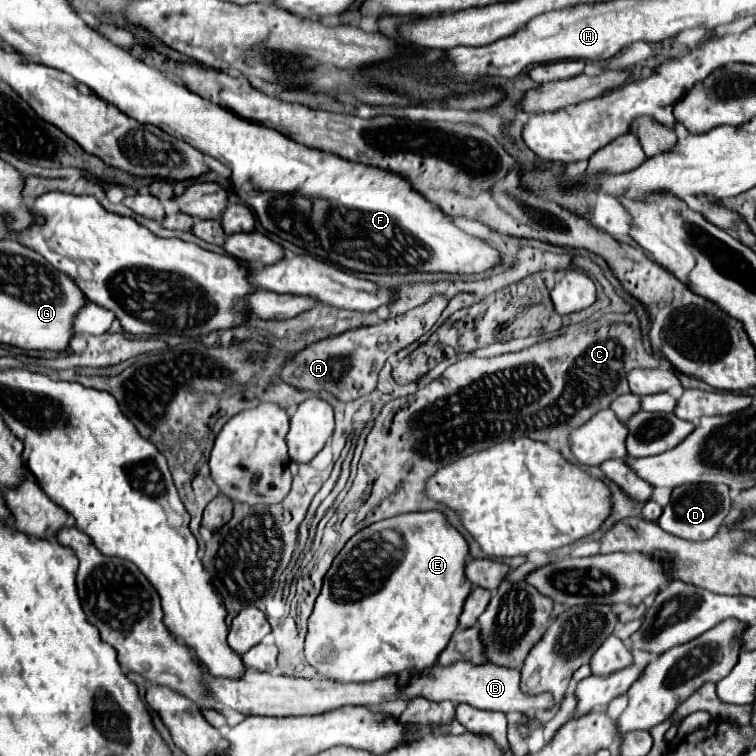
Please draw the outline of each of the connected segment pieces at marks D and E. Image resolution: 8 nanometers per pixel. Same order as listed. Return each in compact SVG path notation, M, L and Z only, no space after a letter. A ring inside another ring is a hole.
M681 485L673 489L671 501L669 505L663 509L661 519L657 521L661 525L661 529L665 529L671 535L677 537L687 537L689 541L707 541L709 537L713 537L723 519L727 517L727 513L731 511L731 497L729 497L729 487L727 485ZM713 493L715 493L715 501L713 501Z
M415 511L415 513L389 517L389 519L373 523L373 525L365 527L363 531L359 531L357 535L353 535L345 543L341 553L335 557L331 569L325 575L321 595L317 597L315 611L309 619L309 633L307 633L307 639L305 639L305 657L307 657L307 661L313 667L317 667L317 671L323 677L329 677L329 679L335 679L335 681L341 681L341 683L349 683L349 681L363 683L363 681L373 681L373 679L379 679L379 677L385 677L385 675L391 675L391 673L399 675L401 681L405 681L405 677L409 677L409 673L419 673L419 671L427 669L429 665L435 665L439 653L447 647L453 631L457 629L459 615L463 611L463 603L465 603L465 599L469 597L469 593L473 589L471 581L465 577L465 557L467 557L467 553L469 553L469 545L467 545L465 537L455 527L449 525L447 517L441 511Z

